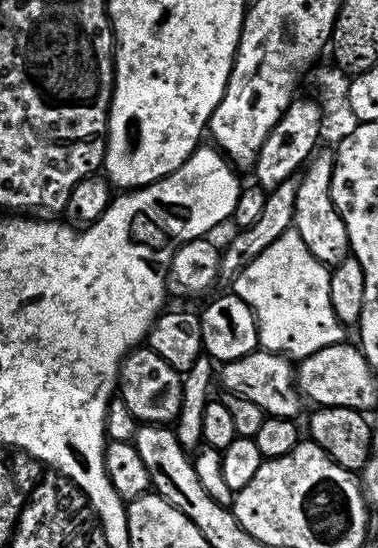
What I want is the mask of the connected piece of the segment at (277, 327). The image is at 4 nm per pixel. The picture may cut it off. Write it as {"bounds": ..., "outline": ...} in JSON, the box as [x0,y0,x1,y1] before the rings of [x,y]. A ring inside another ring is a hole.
{"bounds":[235,229,345,361],"outline":[[[290,229],[235,276],[235,295],[246,301],[247,306],[258,307],[256,326],[258,343],[263,350],[299,361],[343,340],[340,338],[345,328],[332,304],[334,280],[328,271],[304,244],[301,232]]]}

